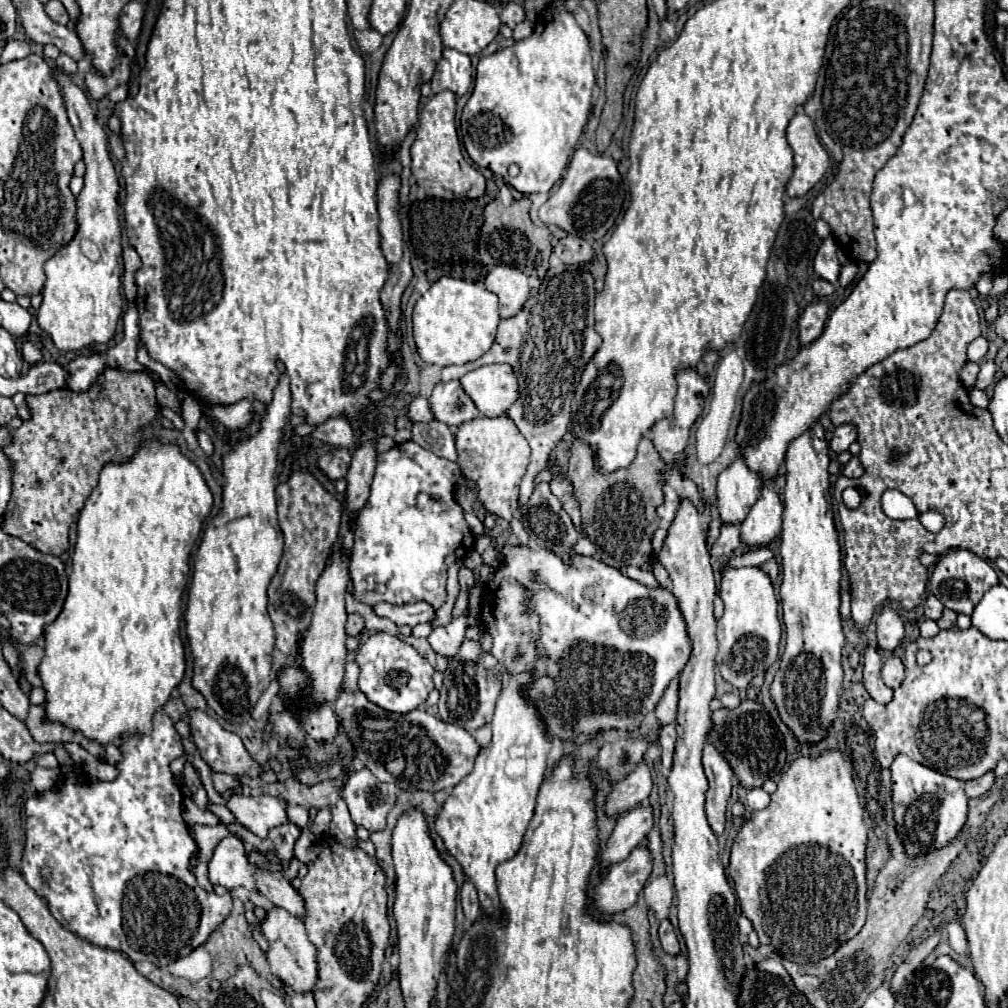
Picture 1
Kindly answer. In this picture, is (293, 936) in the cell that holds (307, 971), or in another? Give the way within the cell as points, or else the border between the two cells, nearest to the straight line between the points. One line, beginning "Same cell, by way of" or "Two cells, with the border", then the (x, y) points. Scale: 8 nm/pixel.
Same cell, by way of (303, 953)

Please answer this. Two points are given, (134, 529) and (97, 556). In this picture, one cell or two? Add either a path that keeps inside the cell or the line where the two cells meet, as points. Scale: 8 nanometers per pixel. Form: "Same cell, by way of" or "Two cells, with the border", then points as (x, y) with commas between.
Same cell, by way of (137, 533), (114, 545)

